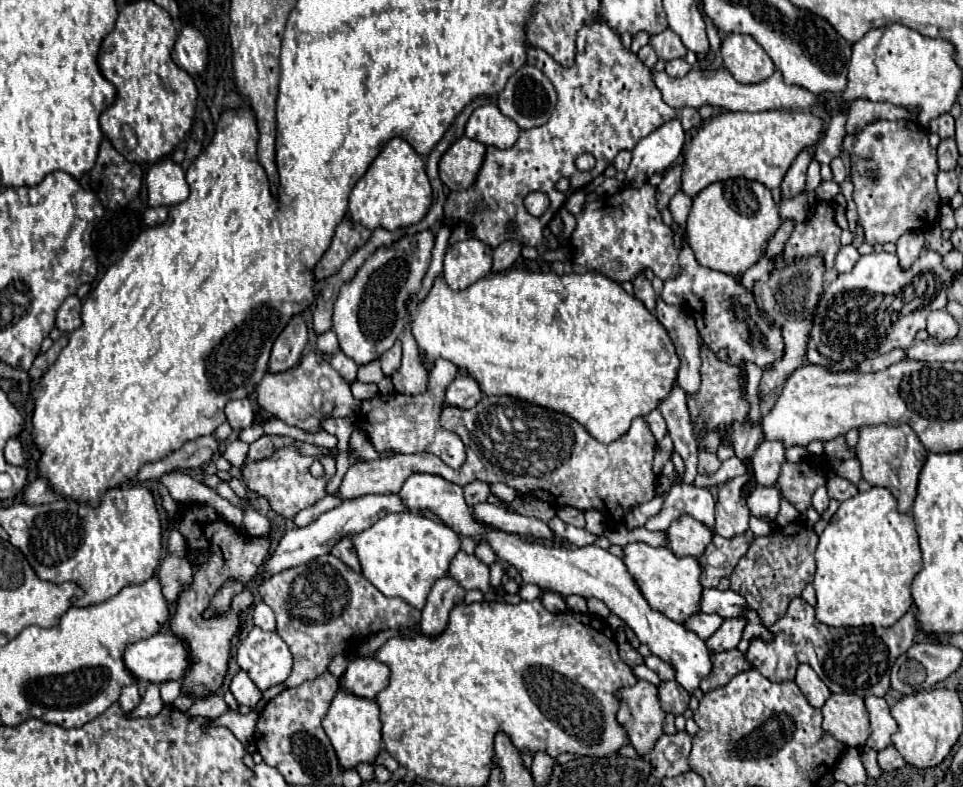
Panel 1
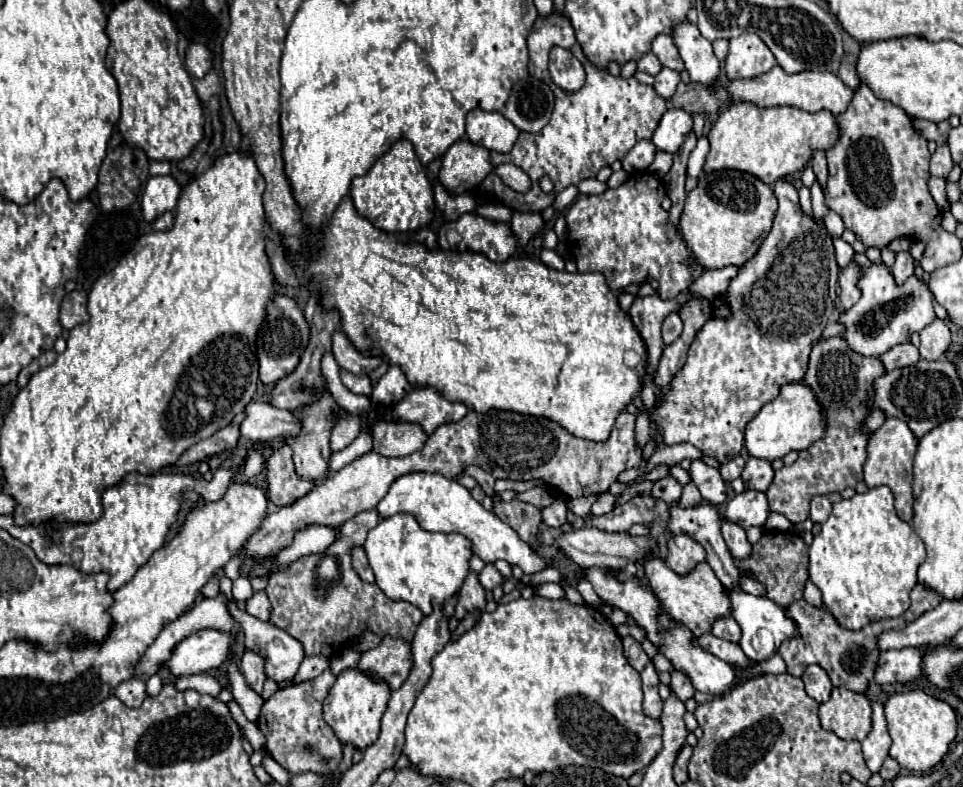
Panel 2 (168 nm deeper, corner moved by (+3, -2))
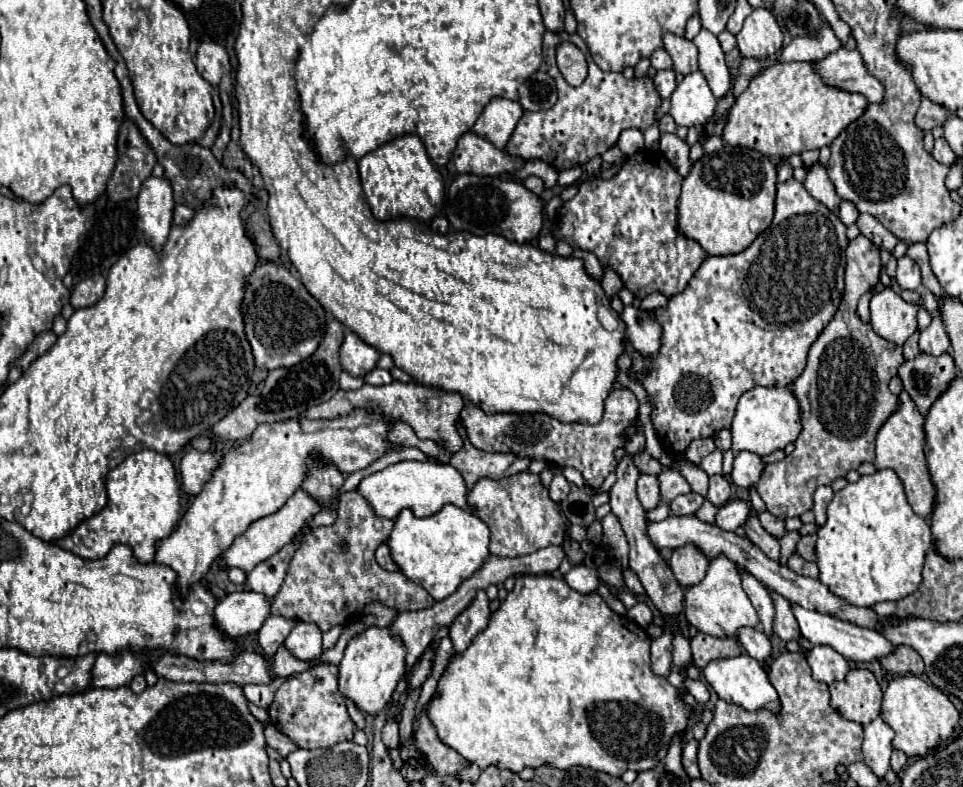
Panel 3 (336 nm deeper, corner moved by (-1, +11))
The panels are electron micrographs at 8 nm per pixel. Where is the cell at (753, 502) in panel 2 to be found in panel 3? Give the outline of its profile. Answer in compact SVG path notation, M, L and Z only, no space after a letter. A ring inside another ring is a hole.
M742 498L730 500L724 504L716 516L716 526L724 528L728 532L734 532L738 526L744 524L744 520L750 516L750 504Z

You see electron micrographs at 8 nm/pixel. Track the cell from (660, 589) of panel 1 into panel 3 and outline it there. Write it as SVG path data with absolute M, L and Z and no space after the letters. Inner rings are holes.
M718 554L706 570L706 576L700 584L686 588L684 598L684 614L686 620L704 634L712 636L732 636L736 638L736 630L740 626L758 626L756 610L752 608L752 602L748 600L746 592L740 586L740 576L736 576L734 562L728 560L724 554Z

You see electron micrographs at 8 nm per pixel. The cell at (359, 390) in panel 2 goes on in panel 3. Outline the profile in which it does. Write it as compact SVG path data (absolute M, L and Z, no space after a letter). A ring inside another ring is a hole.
M374 368L372 372L368 372L364 376L364 382L366 384L372 384L372 386L382 386L382 384L390 384L392 382L392 376L388 370L382 370L382 368Z

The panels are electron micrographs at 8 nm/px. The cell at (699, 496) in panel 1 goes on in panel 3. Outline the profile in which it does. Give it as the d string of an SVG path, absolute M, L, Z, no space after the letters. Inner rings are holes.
M736 564L736 570L738 570L740 576L742 576L742 588L744 588L744 592L748 594L752 606L756 608L764 632L770 636L770 634L772 634L772 616L774 616L774 608L772 608L772 600L770 600L766 588L764 588L750 572L746 572L746 568L742 568L742 566Z

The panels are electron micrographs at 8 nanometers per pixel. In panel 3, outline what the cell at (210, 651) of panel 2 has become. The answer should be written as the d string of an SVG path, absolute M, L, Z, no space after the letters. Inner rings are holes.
M248 590L226 594L214 608L214 624L222 636L232 640L242 638L260 630L270 614L268 604L266 596Z

